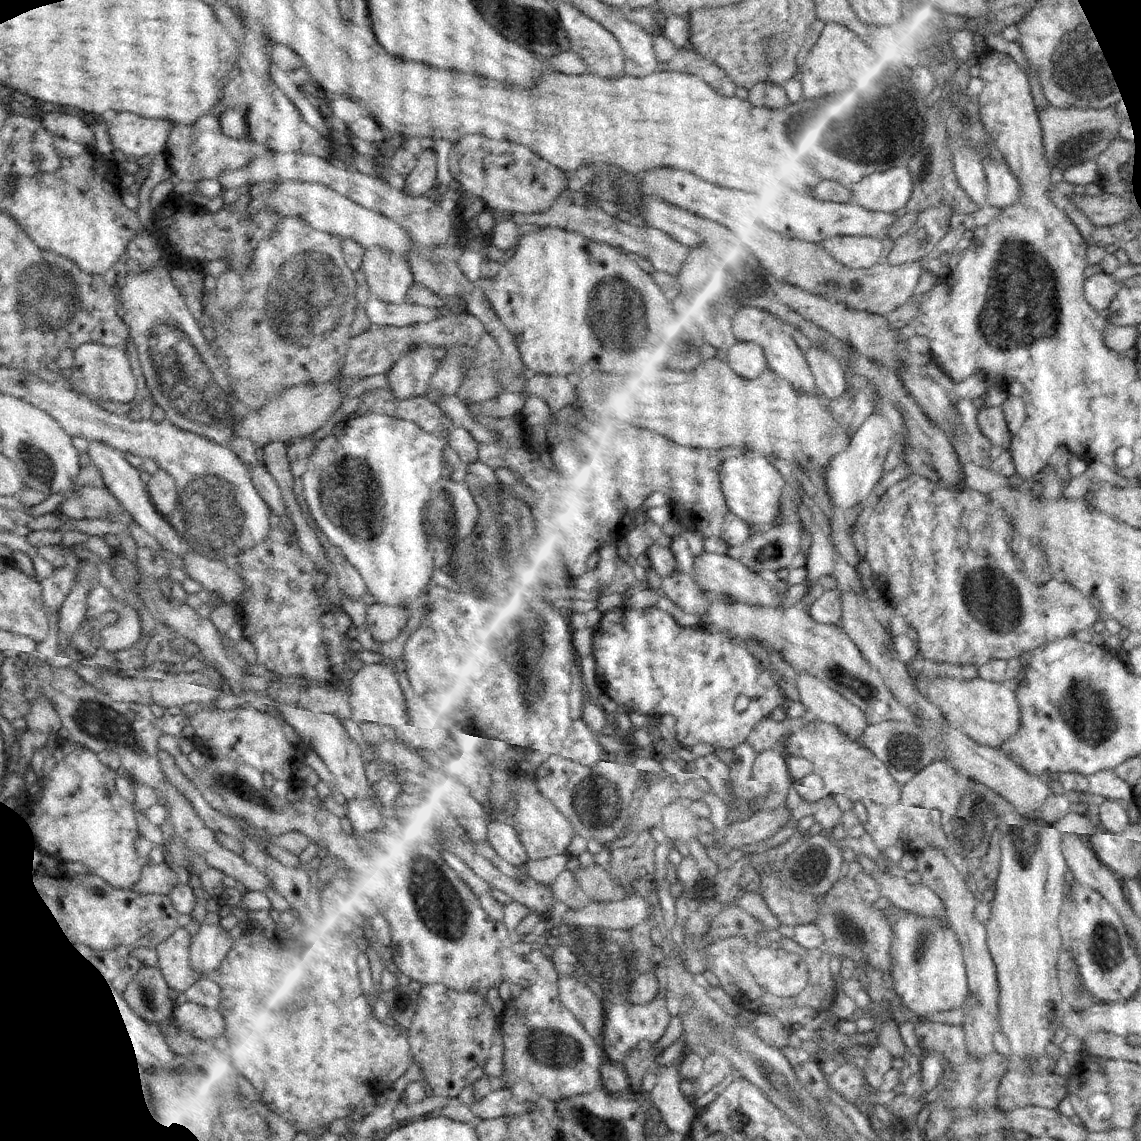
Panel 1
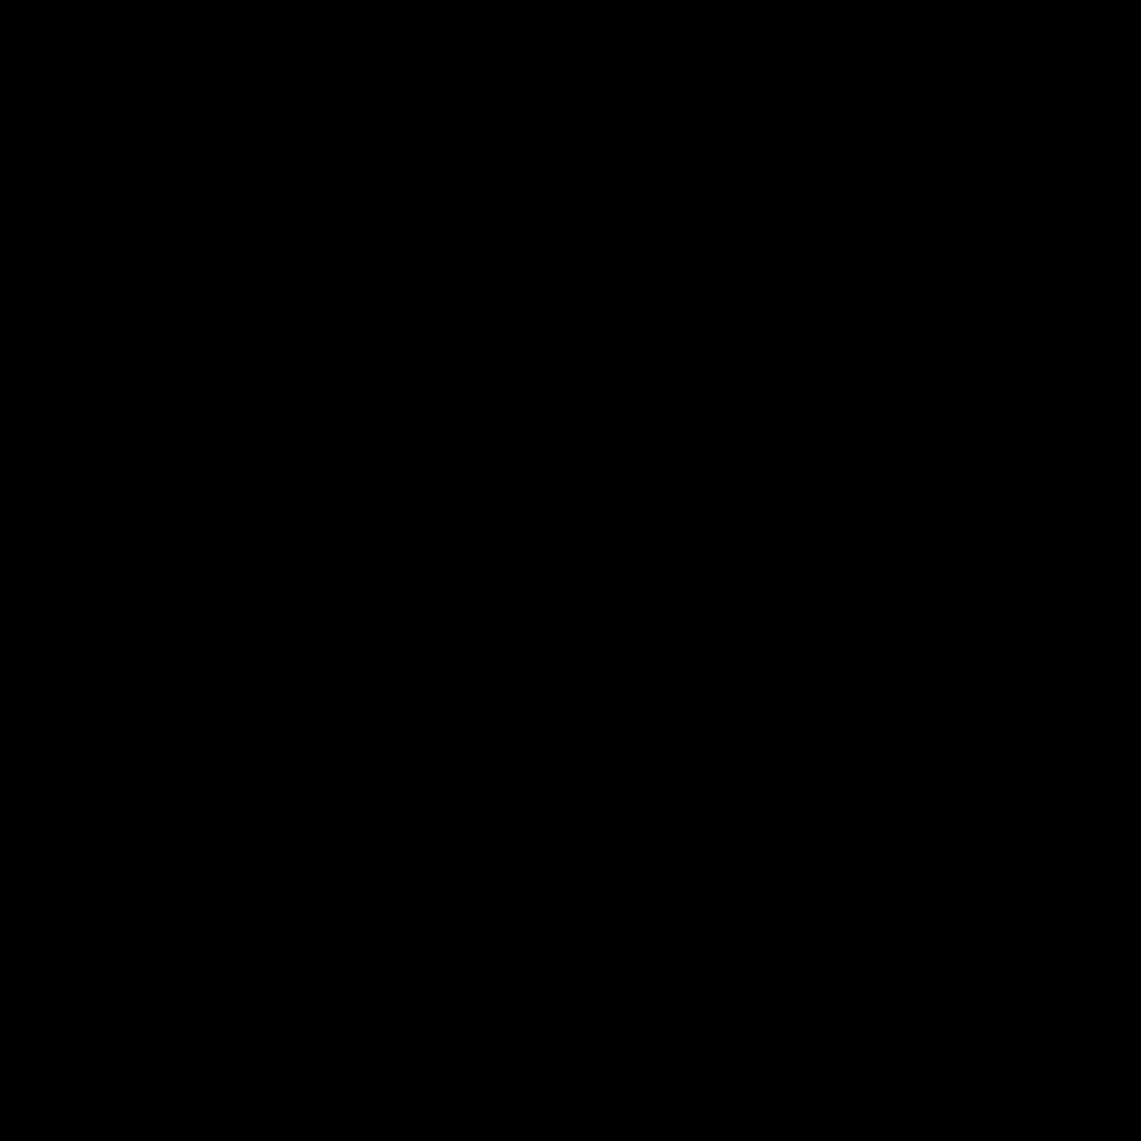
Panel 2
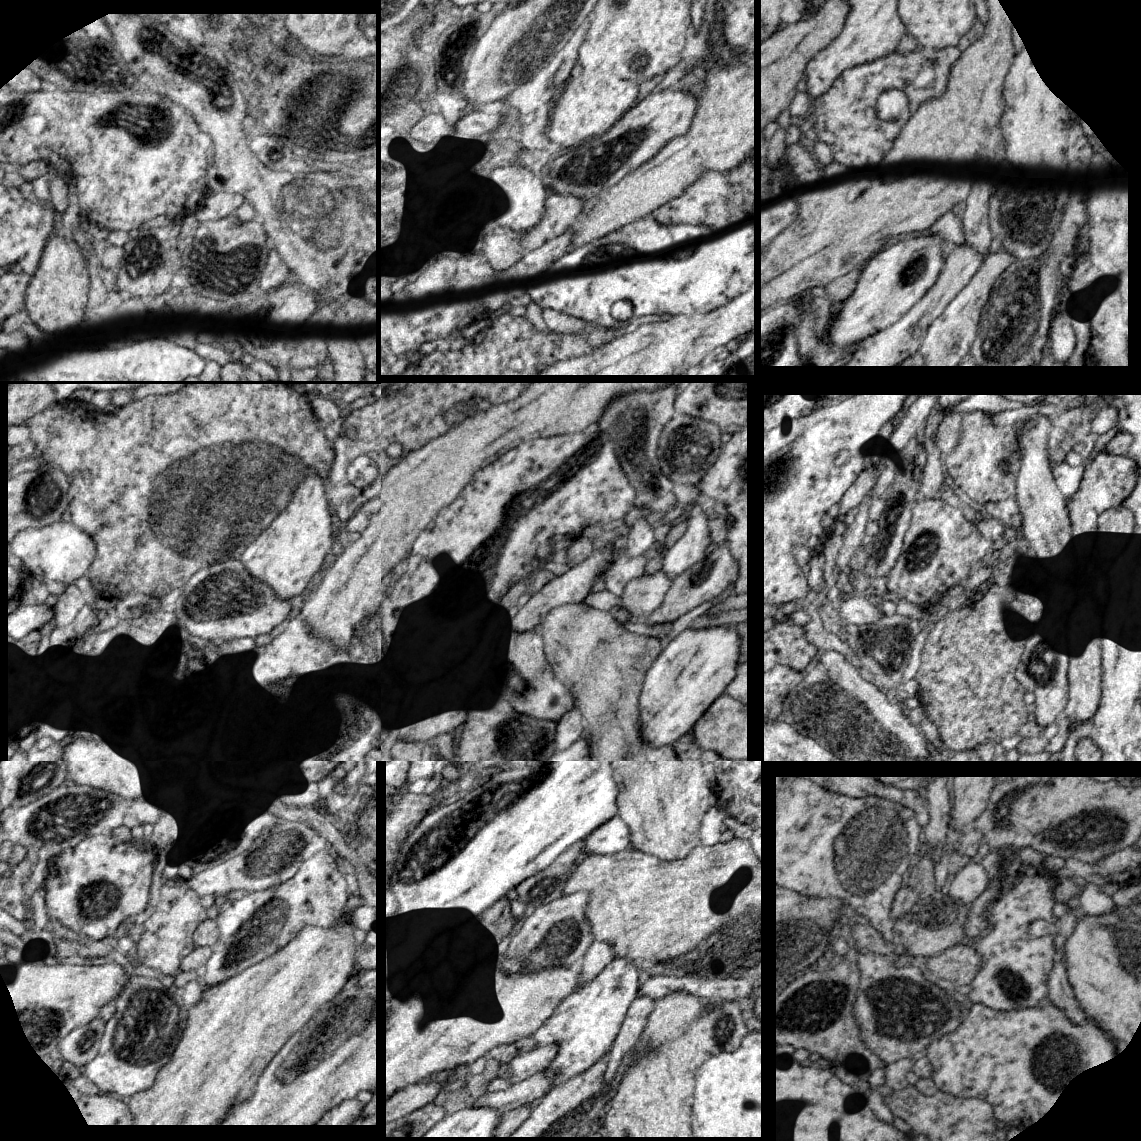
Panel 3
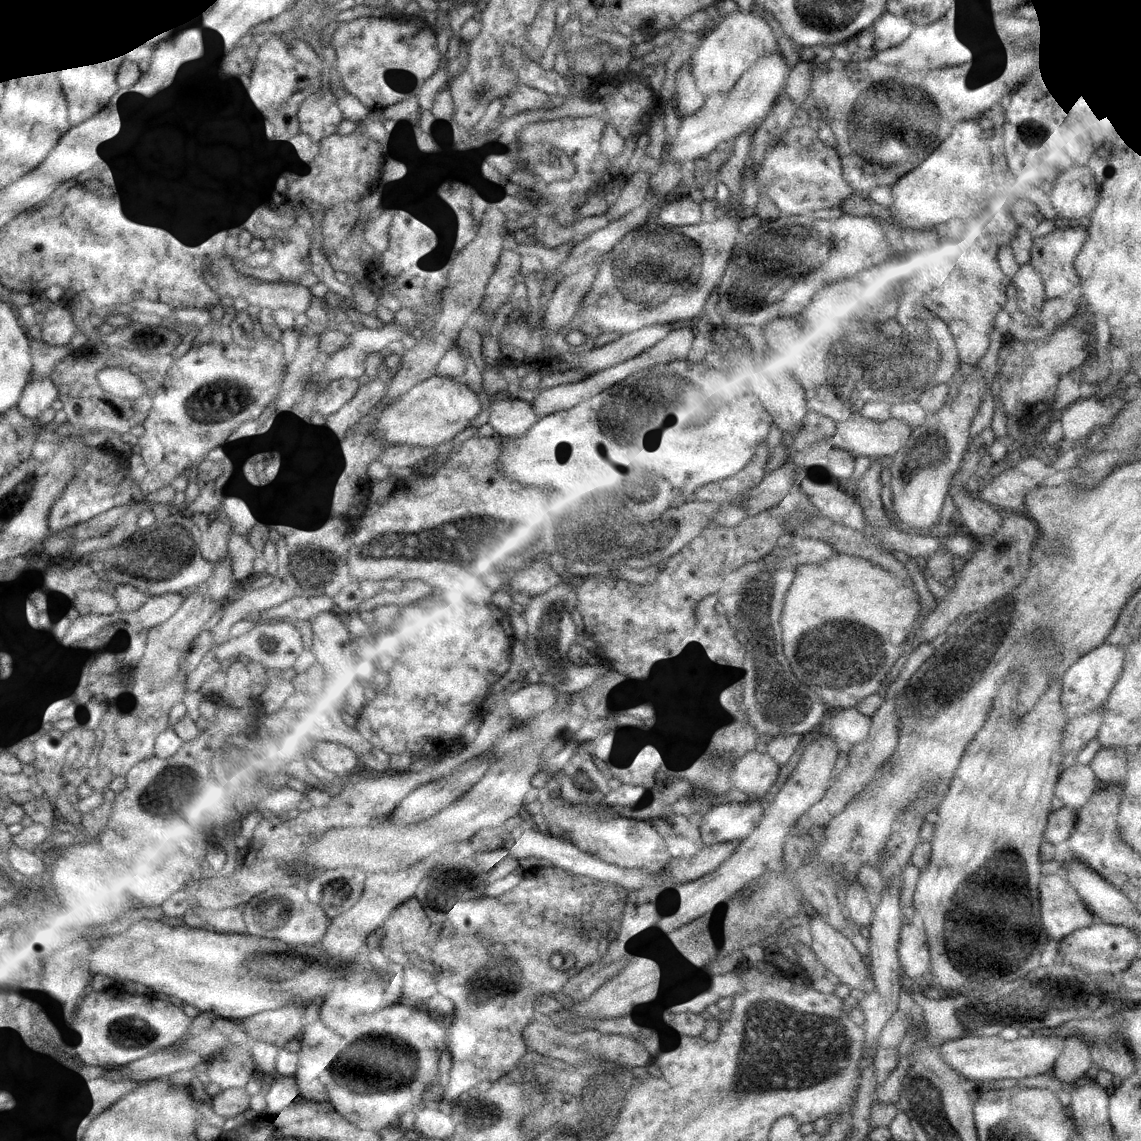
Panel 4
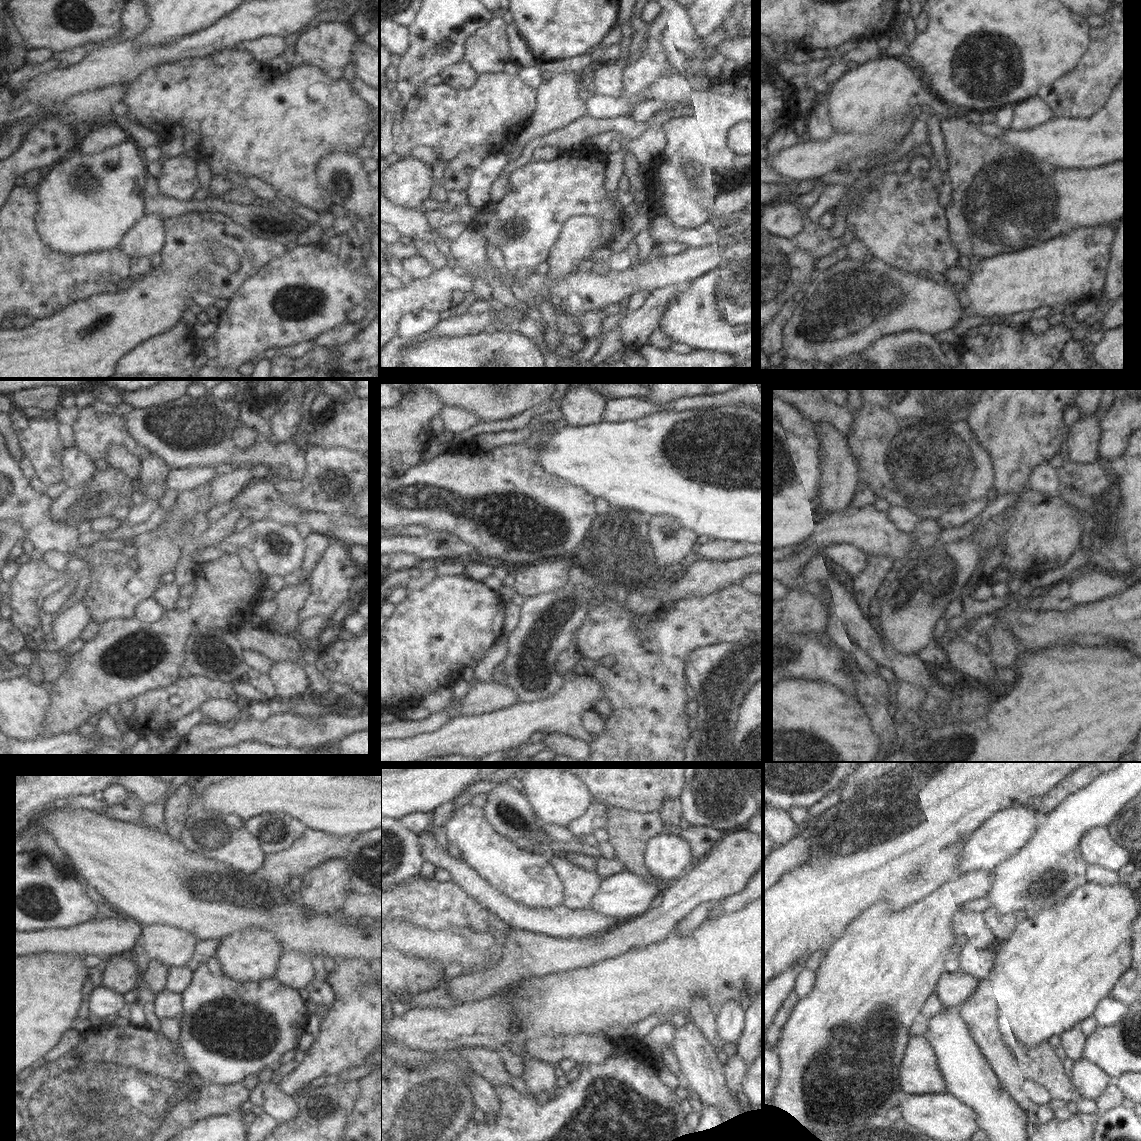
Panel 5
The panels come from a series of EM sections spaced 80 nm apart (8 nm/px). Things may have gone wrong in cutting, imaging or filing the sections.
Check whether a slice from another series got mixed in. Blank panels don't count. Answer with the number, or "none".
3

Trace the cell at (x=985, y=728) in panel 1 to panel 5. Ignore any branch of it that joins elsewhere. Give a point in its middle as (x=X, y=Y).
(x=251, y=954)

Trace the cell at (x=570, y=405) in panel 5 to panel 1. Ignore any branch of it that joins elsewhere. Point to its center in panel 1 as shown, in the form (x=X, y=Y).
(x=385, y=622)

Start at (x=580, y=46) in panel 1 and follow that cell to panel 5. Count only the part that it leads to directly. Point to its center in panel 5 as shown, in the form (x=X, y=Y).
(x=1000, y=837)

